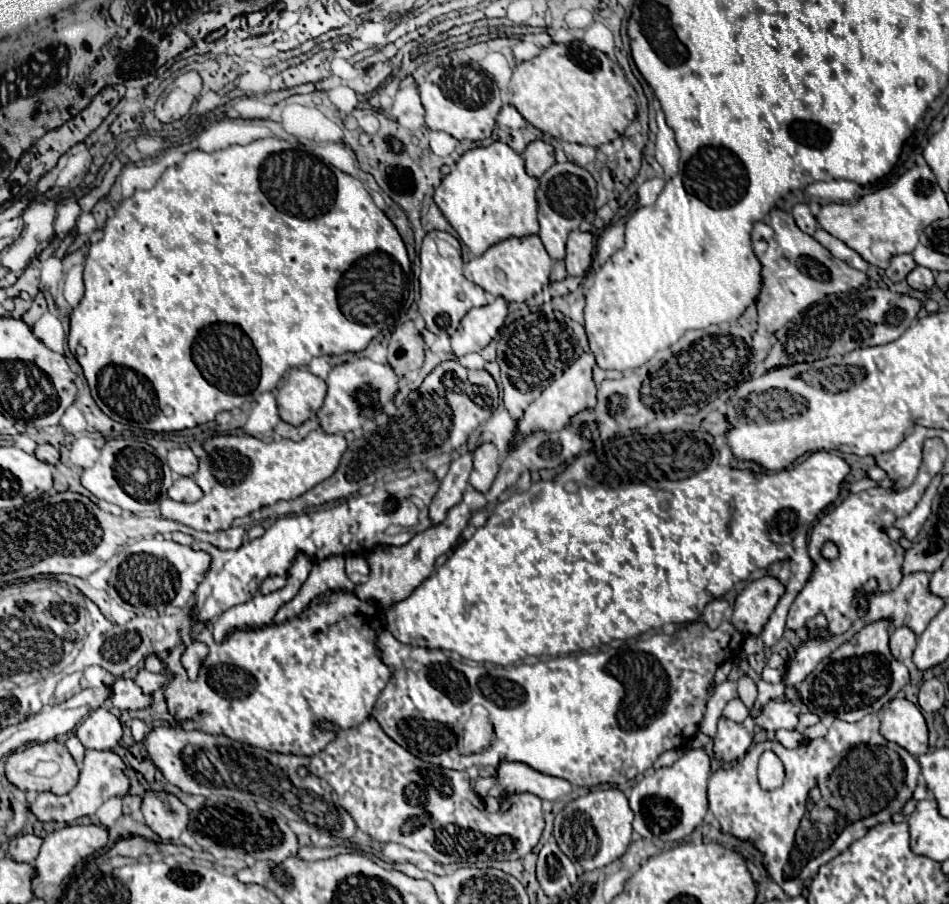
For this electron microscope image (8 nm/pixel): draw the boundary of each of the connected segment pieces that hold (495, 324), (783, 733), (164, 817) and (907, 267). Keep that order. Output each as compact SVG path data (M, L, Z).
M497 298L493 304L471 310L461 322L457 332L451 336L451 352L461 358L471 352L483 350L499 332L507 318L507 302Z
M777 730L775 732L775 738L777 738L785 748L797 748L797 746L803 742L803 734L797 732L797 730L793 730L793 732L789 732L789 730Z
M145 790L141 798L145 824L163 842L175 842L189 822L189 810L183 806L183 802L171 794L155 790Z
M901 254L901 256L891 258L891 264L889 264L889 268L885 270L885 276L887 276L889 280L893 280L893 282L901 282L901 280L907 278L907 274L909 274L915 266L917 266L917 264L915 264L915 260L913 260L911 254Z

